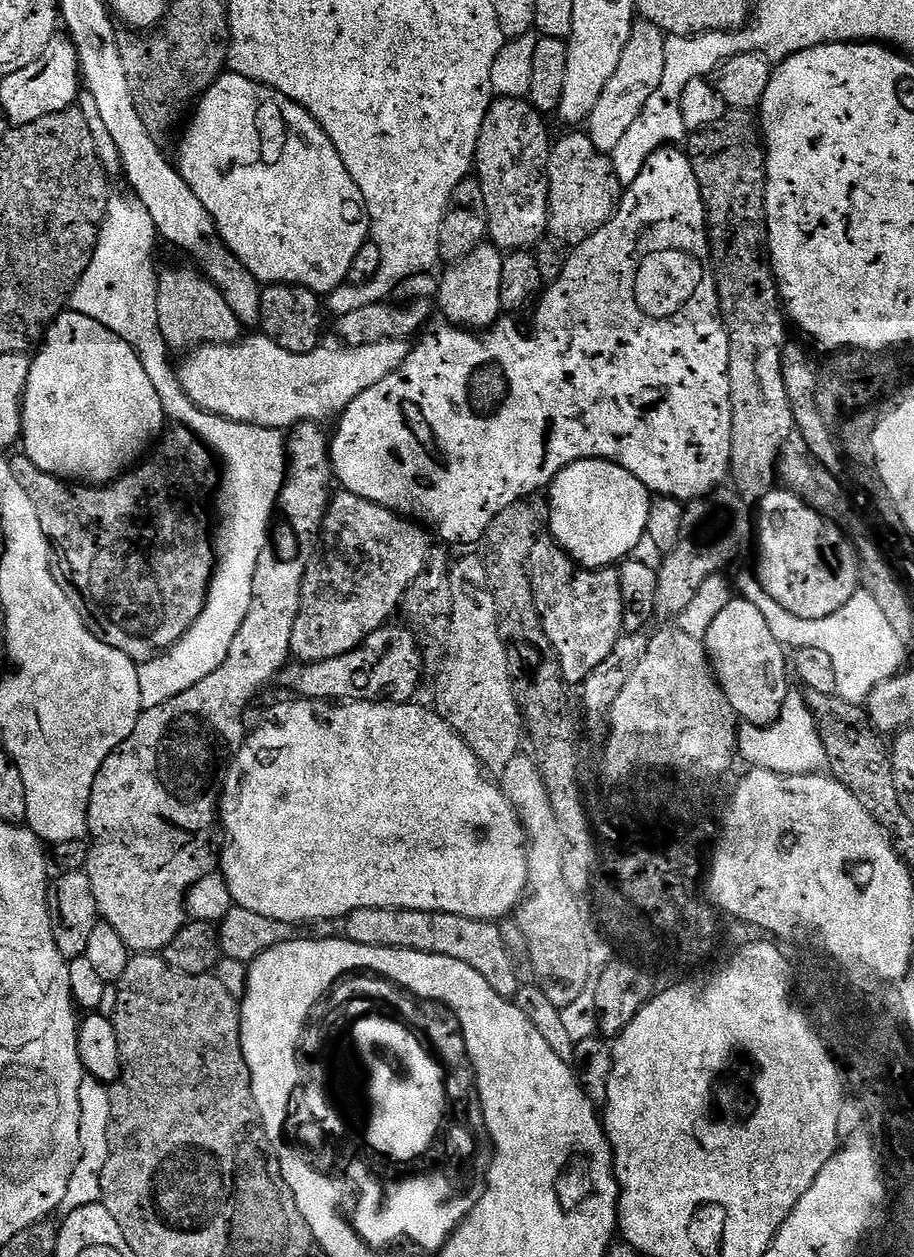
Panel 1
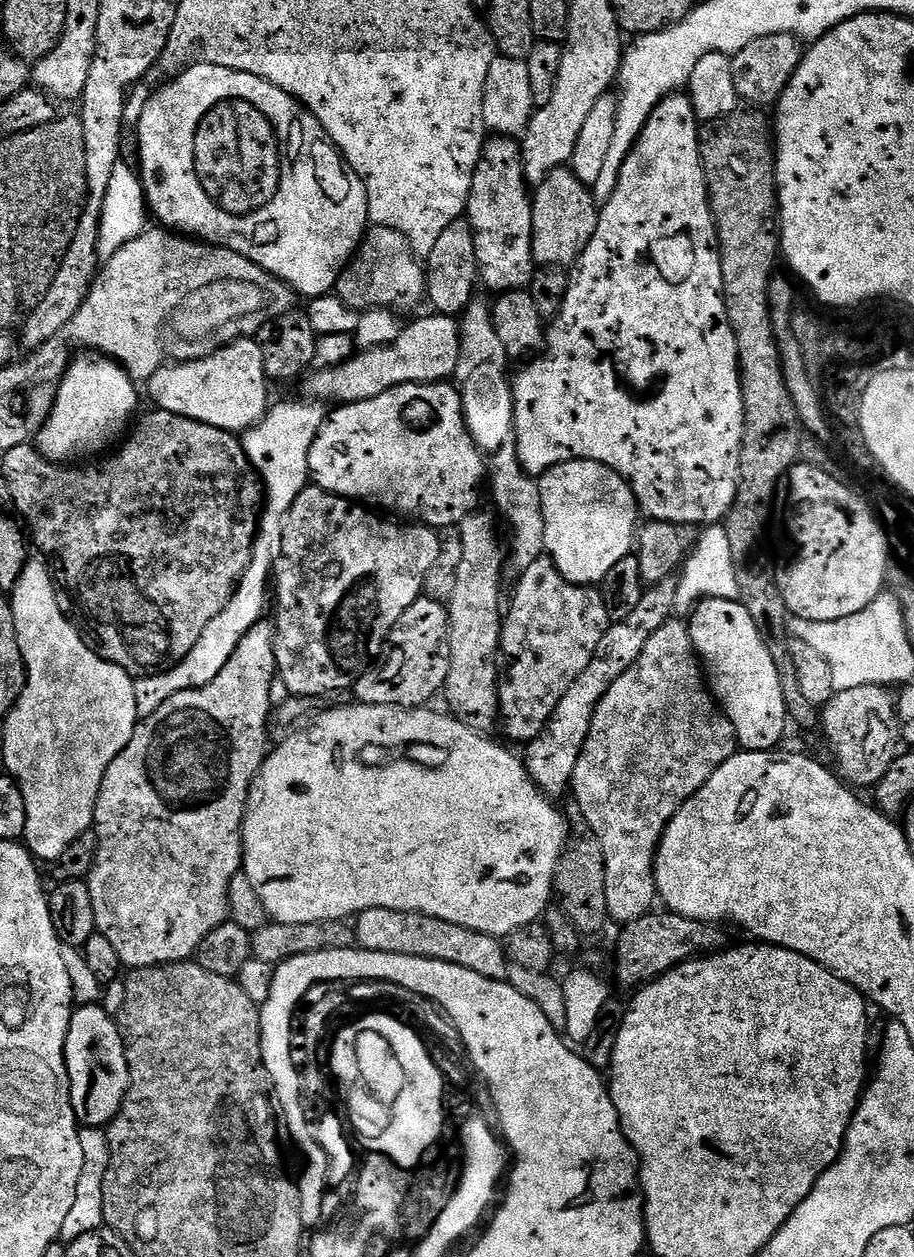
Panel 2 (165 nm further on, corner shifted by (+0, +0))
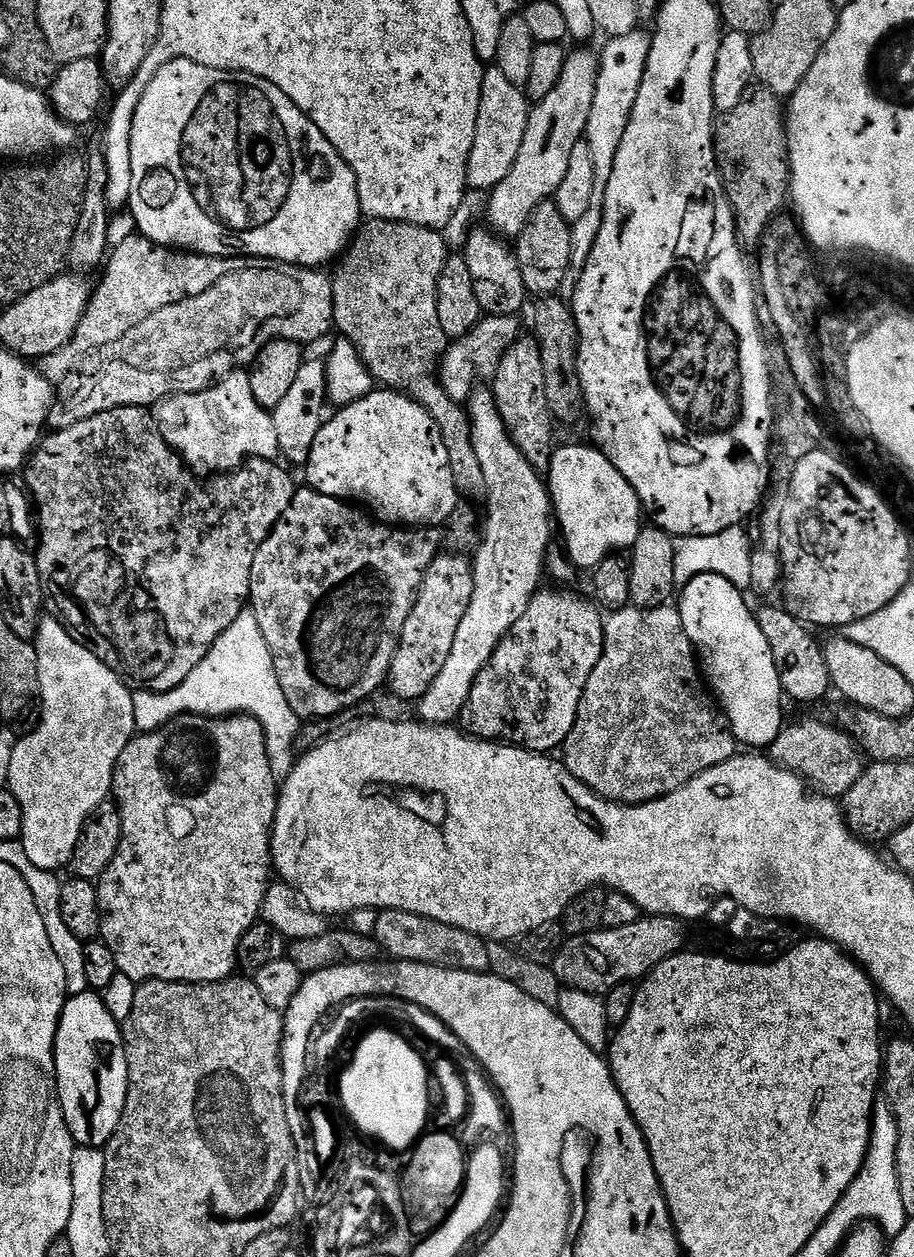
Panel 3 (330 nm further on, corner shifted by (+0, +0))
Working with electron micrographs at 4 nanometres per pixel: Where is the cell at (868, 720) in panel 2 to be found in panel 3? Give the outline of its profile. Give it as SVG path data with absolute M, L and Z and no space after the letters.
M800 720L791 724L781 728L780 736L770 745L771 759L781 768L795 772L809 785L817 784L823 795L843 798L866 767L865 757L858 751L856 741L832 722L823 724L820 720Z

